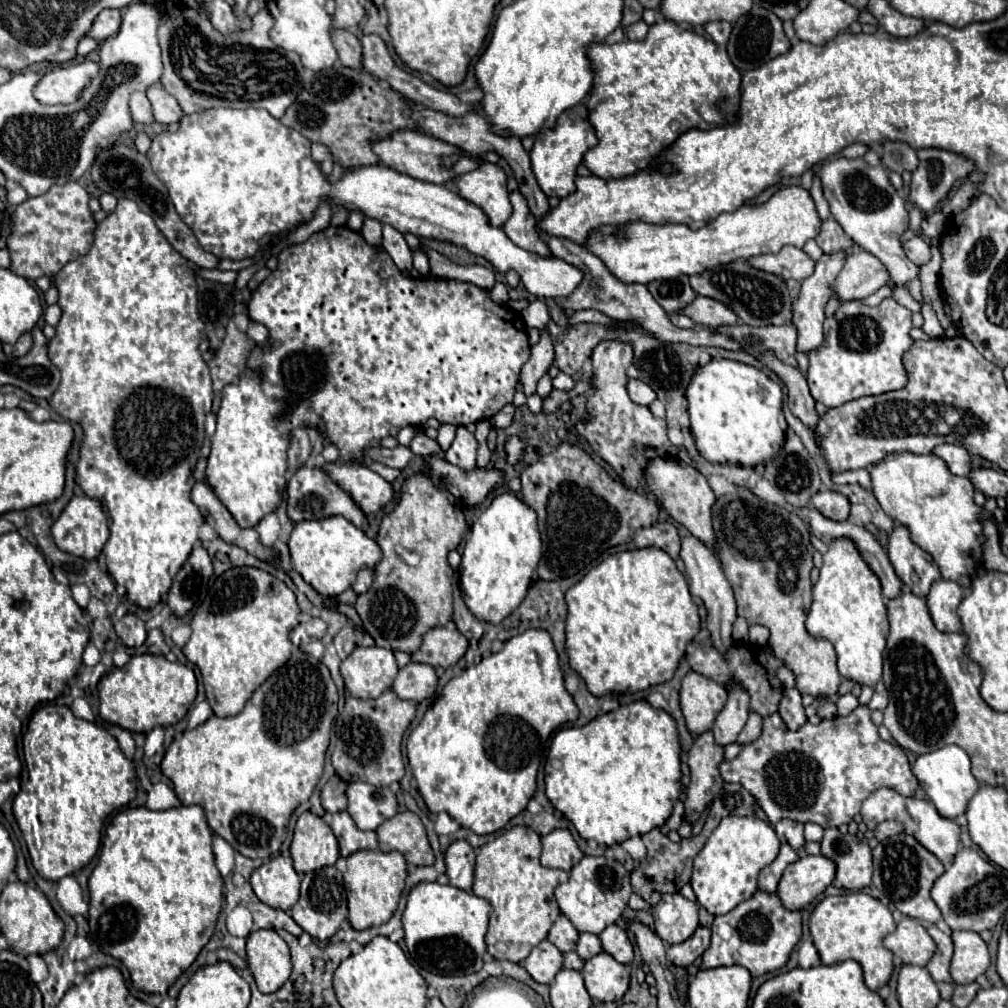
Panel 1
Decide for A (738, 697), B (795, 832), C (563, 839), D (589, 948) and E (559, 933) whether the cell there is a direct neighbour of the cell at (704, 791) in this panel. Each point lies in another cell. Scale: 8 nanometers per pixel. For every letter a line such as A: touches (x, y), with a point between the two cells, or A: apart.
A: touches (715, 739)
B: apart
C: apart
D: apart
E: apart

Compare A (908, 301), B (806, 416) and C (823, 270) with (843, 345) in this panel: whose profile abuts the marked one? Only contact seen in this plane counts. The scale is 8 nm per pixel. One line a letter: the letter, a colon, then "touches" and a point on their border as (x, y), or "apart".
A: touches (902, 304)
B: touches (809, 388)
C: touches (819, 346)

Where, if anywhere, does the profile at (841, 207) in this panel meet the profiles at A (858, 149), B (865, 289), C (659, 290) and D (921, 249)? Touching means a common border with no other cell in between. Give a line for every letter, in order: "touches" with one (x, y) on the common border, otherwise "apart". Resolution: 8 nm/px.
A: touches (851, 157)
B: touches (879, 260)
C: apart
D: touches (907, 257)

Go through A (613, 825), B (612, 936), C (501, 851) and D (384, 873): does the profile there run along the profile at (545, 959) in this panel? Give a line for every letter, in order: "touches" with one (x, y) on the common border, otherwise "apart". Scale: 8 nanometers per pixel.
A: apart
B: apart
C: touches (532, 948)
D: apart

